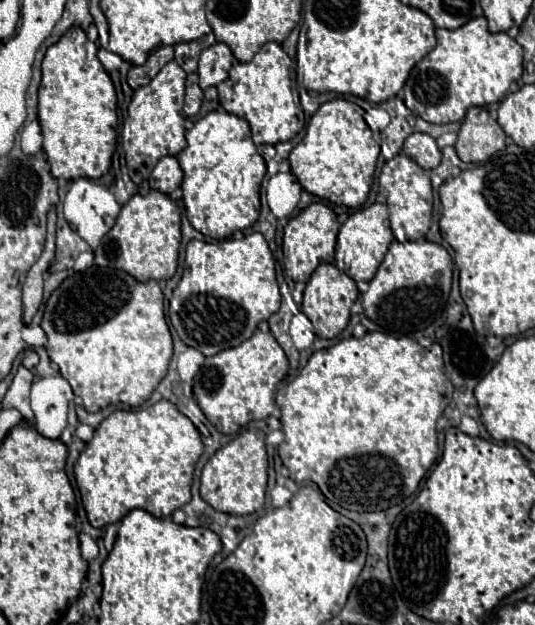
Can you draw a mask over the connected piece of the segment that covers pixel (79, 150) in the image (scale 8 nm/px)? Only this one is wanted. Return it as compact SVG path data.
M71 26L59 42L47 48L43 58L43 80L39 86L39 124L43 132L43 150L55 178L101 178L109 172L116 149L117 94L109 74L97 58L97 46L79 26Z

